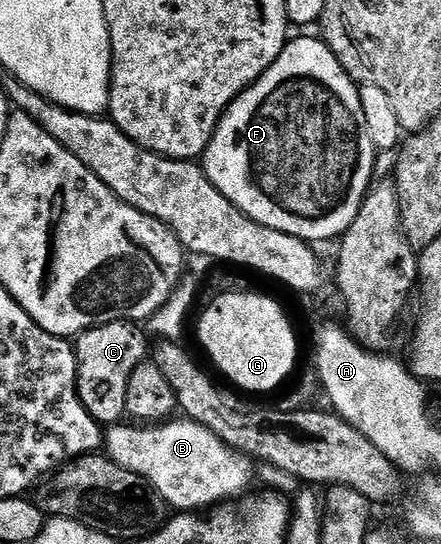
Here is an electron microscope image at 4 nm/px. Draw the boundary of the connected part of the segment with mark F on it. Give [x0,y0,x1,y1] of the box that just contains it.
[203,36,375,242]

